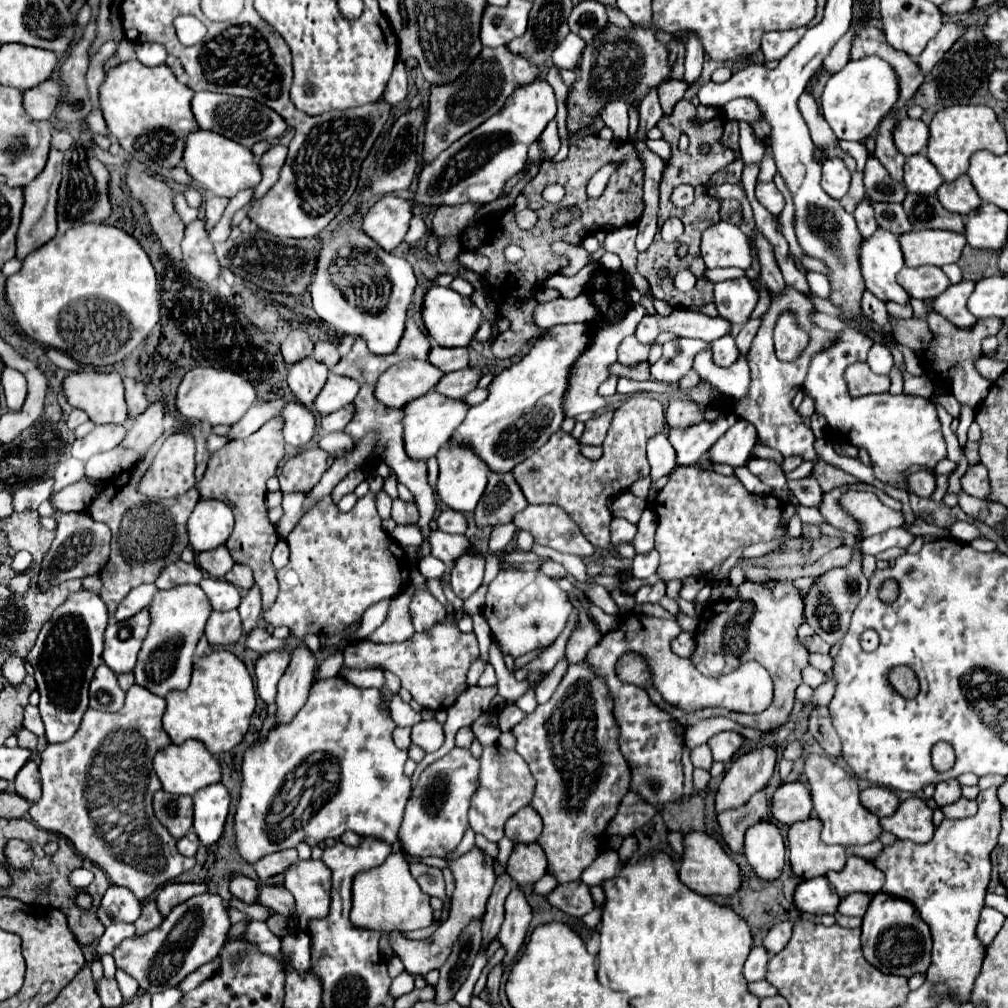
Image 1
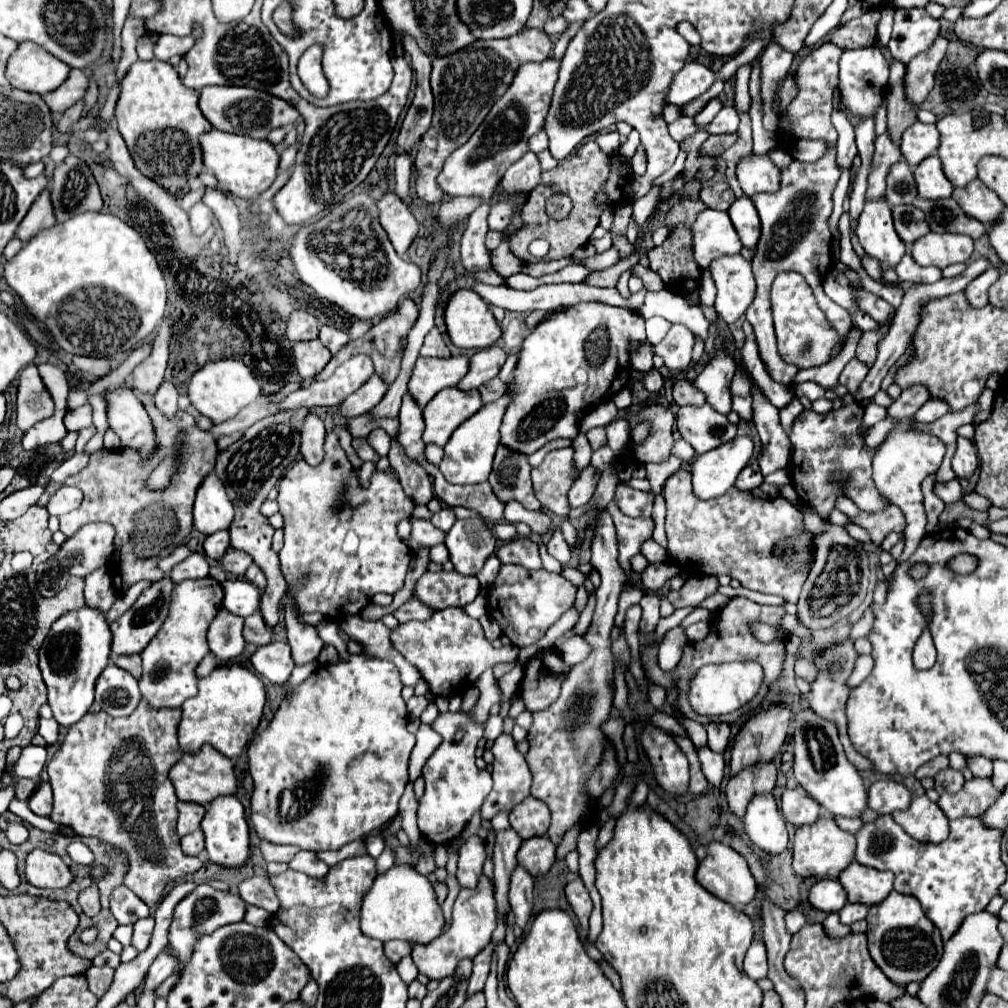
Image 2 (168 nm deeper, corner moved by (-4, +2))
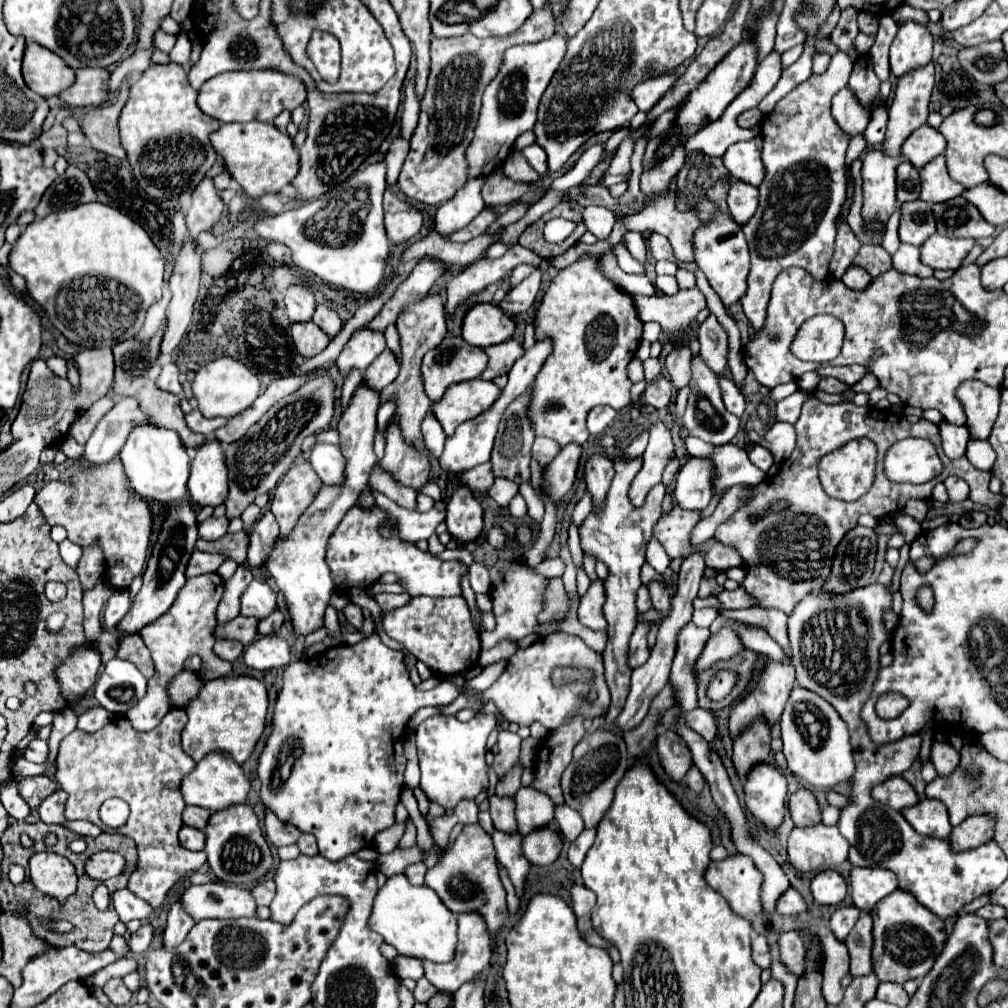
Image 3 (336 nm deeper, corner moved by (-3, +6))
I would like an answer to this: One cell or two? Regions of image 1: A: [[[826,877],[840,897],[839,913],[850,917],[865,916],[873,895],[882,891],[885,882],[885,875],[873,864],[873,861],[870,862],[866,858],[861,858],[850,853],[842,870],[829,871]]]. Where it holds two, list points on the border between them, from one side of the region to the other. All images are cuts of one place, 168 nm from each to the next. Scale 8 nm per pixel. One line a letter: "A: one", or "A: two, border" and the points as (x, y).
A: two, border (872, 895), (864, 891), (855, 891), (840, 899)

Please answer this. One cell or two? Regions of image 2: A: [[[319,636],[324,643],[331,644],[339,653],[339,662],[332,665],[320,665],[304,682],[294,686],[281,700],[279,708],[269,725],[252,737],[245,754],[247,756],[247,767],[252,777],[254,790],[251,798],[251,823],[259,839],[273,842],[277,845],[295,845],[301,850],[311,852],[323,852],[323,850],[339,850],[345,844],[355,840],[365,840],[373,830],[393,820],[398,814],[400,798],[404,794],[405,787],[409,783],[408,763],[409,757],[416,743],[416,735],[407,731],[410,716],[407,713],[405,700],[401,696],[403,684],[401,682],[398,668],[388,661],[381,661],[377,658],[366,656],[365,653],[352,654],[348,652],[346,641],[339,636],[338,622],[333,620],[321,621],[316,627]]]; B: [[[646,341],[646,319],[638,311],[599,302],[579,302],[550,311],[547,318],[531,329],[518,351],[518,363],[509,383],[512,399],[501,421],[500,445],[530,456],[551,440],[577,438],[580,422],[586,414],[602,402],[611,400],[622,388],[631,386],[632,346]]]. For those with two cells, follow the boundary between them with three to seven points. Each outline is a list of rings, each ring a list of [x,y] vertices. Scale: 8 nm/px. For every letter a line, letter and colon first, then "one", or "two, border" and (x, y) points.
A: one
B: one

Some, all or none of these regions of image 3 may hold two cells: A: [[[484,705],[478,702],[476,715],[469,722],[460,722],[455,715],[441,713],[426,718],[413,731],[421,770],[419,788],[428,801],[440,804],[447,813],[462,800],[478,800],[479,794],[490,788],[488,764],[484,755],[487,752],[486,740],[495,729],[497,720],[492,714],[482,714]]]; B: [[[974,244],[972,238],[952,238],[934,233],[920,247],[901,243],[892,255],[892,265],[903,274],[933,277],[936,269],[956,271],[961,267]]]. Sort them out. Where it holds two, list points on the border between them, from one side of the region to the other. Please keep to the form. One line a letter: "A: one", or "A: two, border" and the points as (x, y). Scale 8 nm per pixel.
A: one
B: two, border (919, 247), (920, 259), (934, 269)

